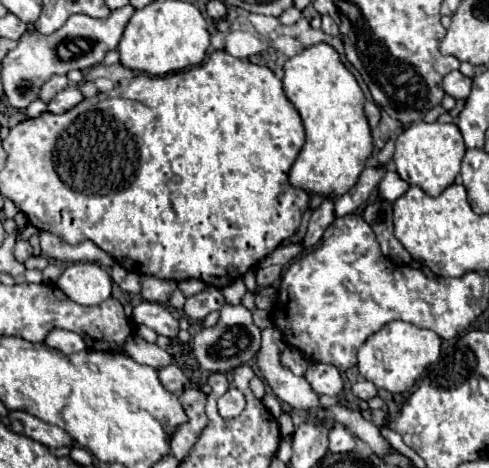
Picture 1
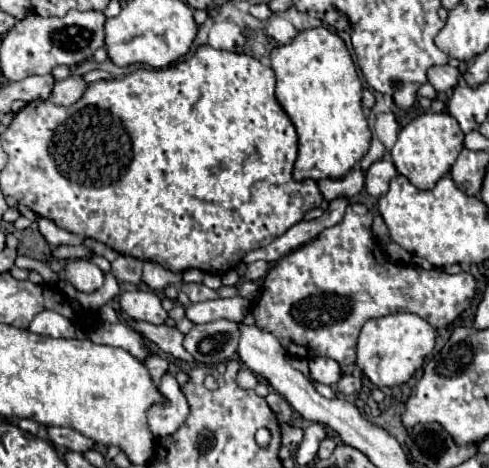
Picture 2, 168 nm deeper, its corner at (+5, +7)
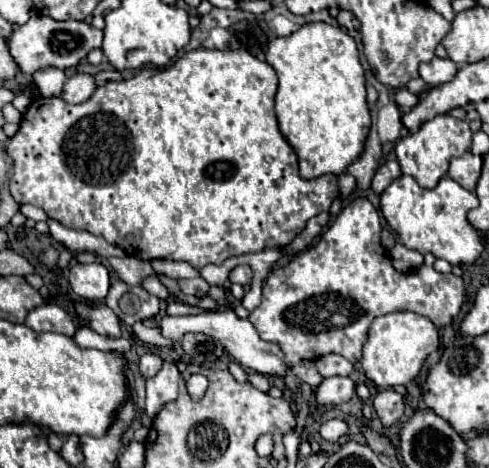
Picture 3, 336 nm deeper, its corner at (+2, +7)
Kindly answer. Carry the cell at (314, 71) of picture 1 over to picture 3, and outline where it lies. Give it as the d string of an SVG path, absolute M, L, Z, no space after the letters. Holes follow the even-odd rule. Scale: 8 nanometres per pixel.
M306 23L288 37L272 39L266 51L266 61L274 67L280 79L276 93L276 117L282 135L288 139L298 155L300 177L316 179L328 173L344 173L346 167L360 157L370 131L364 69L360 65L354 39L340 27L332 27L326 23Z

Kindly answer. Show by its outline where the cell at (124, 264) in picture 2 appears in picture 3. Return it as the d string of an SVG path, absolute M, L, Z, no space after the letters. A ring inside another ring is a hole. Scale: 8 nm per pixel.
M148 275L146 279L142 279L142 283L140 283L148 293L152 293L152 295L156 295L158 299L168 299L170 297L170 293L168 293L168 289L158 281L158 277L156 275Z

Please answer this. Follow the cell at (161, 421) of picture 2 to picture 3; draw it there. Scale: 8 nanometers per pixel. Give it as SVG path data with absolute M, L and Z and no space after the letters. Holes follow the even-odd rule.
M164 361L162 369L146 381L146 415L150 417L150 421L154 421L162 405L178 397L178 381L180 381L178 369L174 363L168 361Z

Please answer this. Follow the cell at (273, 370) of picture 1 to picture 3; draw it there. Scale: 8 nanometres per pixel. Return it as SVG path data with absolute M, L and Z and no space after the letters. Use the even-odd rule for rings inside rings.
M232 309L224 313L202 313L202 315L186 315L186 317L162 317L160 323L162 335L174 341L180 341L184 333L204 333L210 335L226 347L226 351L236 359L236 363L244 365L246 369L252 369L260 375L270 375L270 377L280 377L284 379L288 373L288 365L282 357L282 349L270 341L262 341L254 329L254 325L248 319L240 319Z

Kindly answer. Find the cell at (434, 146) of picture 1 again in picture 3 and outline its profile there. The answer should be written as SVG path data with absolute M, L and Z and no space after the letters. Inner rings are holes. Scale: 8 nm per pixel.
M436 115L434 119L424 121L416 133L398 139L396 157L402 167L402 173L412 175L422 189L434 189L434 185L446 175L450 159L462 157L464 153L470 151L470 141L472 131L466 121L456 119L452 115Z

